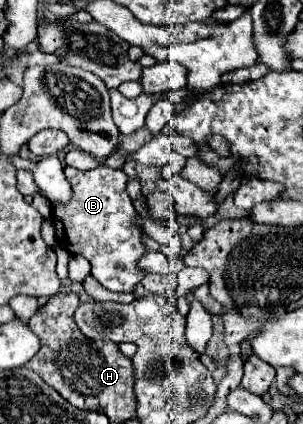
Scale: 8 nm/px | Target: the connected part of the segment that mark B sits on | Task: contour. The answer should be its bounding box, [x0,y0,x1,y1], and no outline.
[51,167,147,293]

